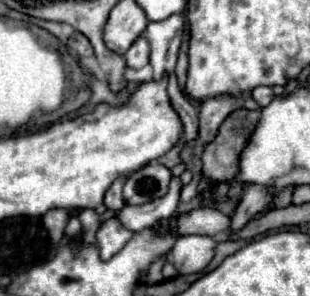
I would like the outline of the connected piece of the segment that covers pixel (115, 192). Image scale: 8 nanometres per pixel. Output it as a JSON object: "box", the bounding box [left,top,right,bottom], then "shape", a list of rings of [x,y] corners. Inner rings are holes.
{"box":[104,176,128,212],"shape":[[[118,176],[118,178],[112,182],[112,186],[108,188],[108,192],[106,192],[106,196],[104,196],[104,204],[106,204],[106,208],[118,212],[118,210],[124,206],[122,188],[124,188],[124,182],[126,182],[126,180],[128,180],[128,176]]]}

